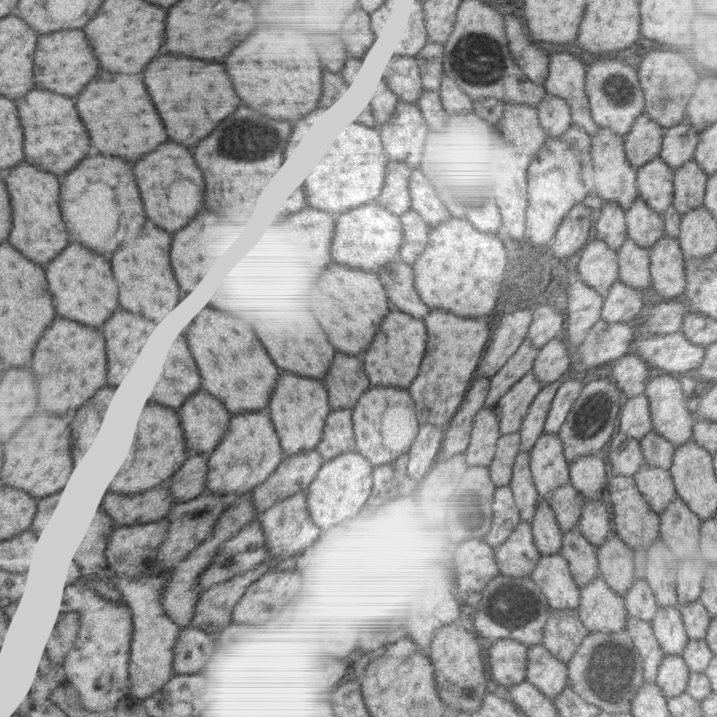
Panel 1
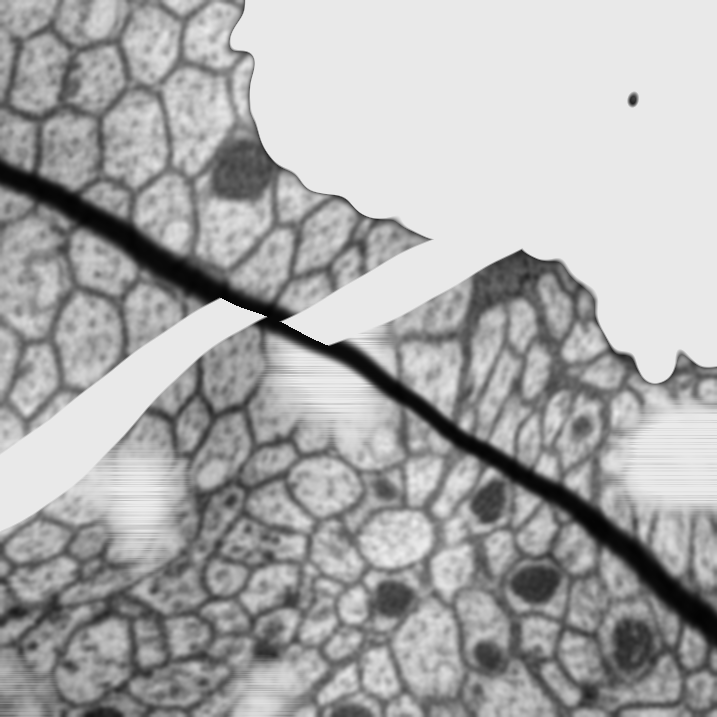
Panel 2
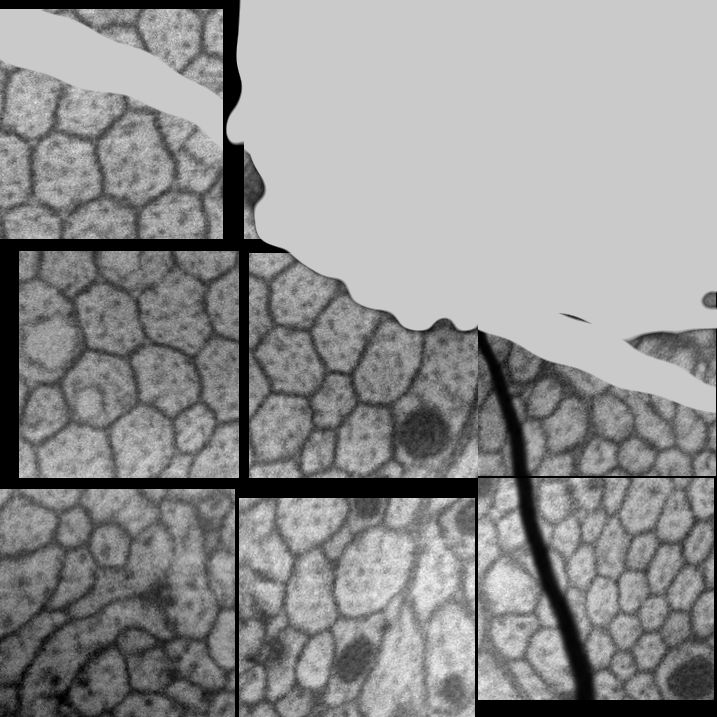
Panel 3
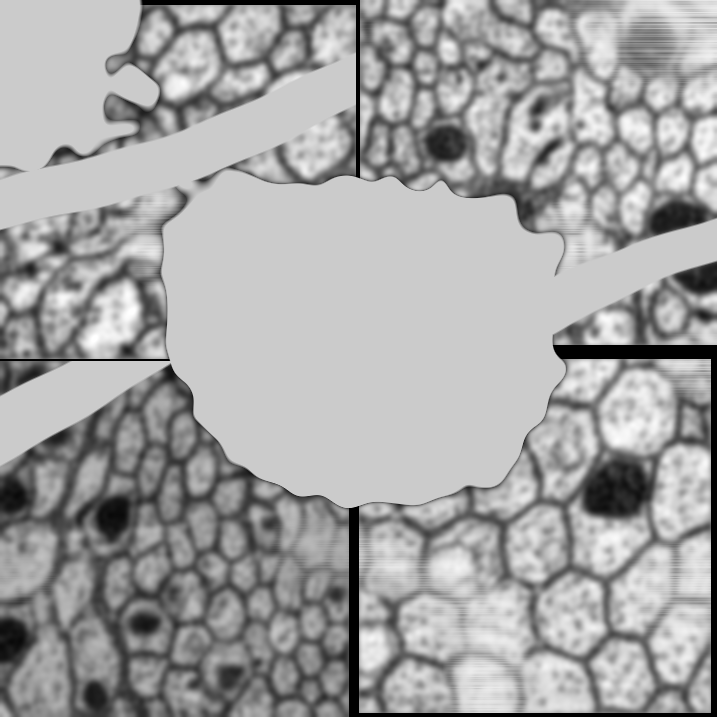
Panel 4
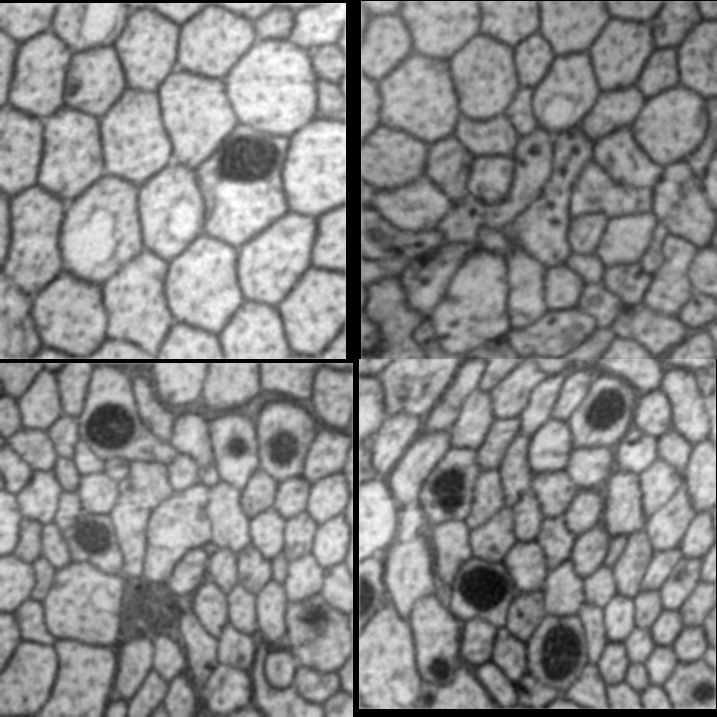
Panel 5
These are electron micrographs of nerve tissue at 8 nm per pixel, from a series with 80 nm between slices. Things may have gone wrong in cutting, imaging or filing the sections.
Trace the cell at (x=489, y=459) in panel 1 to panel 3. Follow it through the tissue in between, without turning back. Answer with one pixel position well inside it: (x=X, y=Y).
(x=495, y=419)

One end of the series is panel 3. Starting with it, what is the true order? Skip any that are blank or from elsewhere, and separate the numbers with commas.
3, 4, 2, 5, 1

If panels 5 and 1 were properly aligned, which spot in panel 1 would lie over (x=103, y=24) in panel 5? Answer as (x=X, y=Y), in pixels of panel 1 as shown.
(x=75, y=5)

